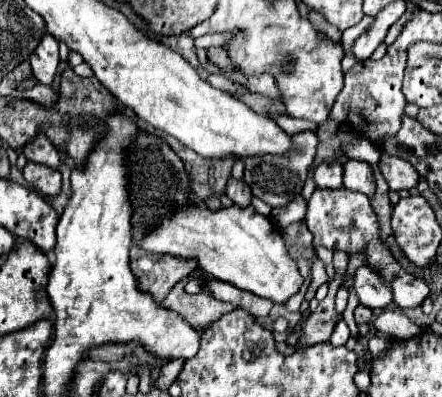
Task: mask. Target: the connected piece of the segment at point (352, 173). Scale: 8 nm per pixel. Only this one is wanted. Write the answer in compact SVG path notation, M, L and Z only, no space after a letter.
M348 159L342 167L344 167L344 187L346 189L354 189L354 191L366 193L368 197L374 195L376 183L374 183L372 169L370 169L370 165L366 161Z

